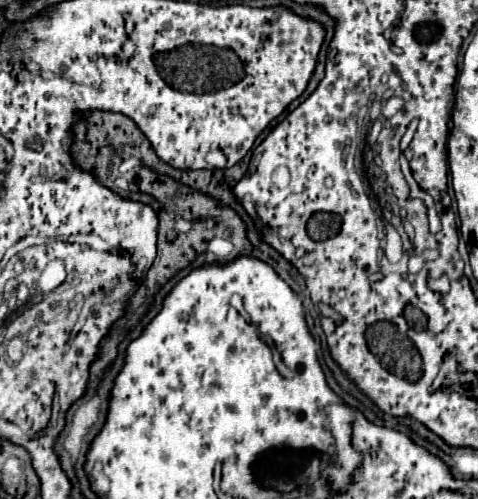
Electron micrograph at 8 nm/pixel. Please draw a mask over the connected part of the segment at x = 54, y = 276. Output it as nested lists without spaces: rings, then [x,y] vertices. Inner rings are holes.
[[[54,260],[54,264],[48,264],[42,271],[38,288],[44,288],[44,294],[47,294],[60,286],[67,278],[67,270],[61,260]]]

